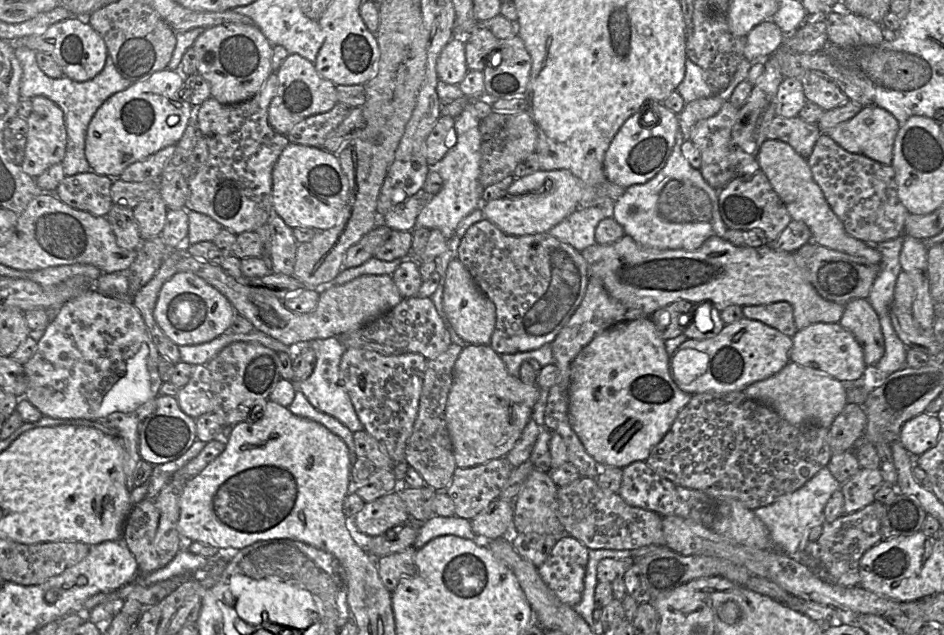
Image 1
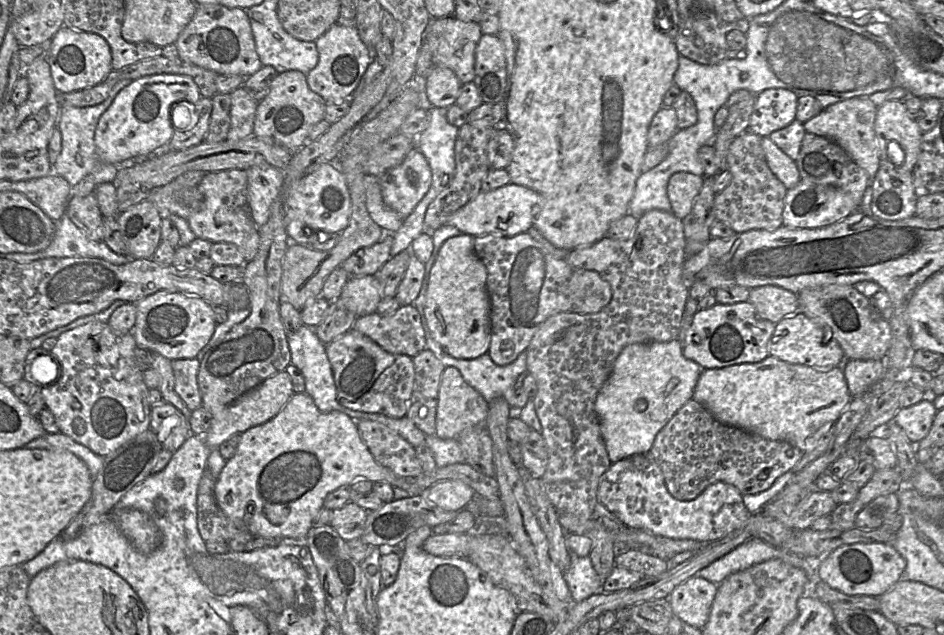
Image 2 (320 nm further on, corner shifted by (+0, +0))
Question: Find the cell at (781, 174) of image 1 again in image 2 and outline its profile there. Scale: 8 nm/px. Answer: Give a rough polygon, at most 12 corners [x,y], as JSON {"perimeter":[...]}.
{"perimeter":[[769,137],[761,146],[771,172],[787,190],[801,181],[795,161]]}

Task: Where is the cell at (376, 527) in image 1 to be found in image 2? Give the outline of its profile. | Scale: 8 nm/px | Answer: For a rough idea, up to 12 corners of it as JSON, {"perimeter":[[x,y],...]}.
{"perimeter":[[353,502],[332,510],[346,542],[362,536],[368,511]]}

